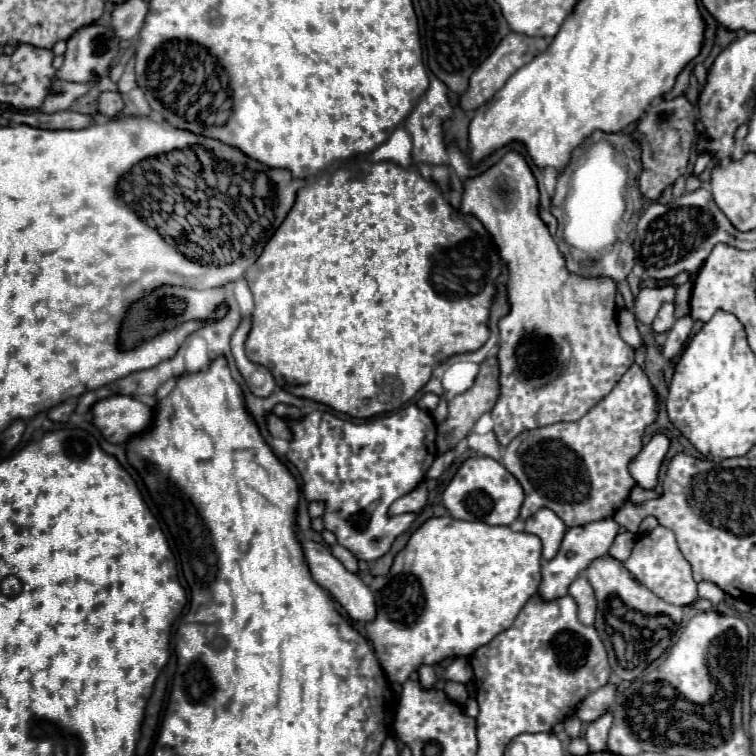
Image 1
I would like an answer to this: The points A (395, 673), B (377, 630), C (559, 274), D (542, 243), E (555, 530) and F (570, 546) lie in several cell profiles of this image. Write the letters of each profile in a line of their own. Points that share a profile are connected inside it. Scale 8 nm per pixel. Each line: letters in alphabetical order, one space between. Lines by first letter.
A B
C D
E
F

